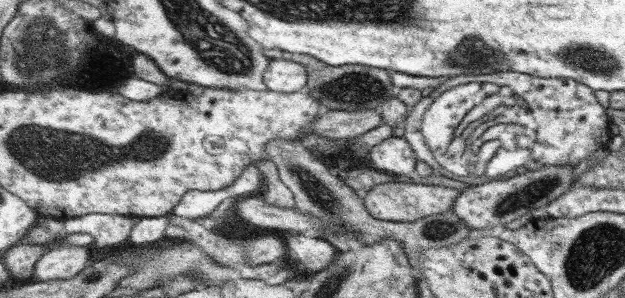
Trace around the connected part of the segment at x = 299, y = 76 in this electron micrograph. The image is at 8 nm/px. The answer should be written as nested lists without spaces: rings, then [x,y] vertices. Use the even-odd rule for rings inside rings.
[[[273,56],[271,64],[265,68],[263,82],[271,92],[297,92],[307,84],[307,70],[303,64],[279,60]]]

